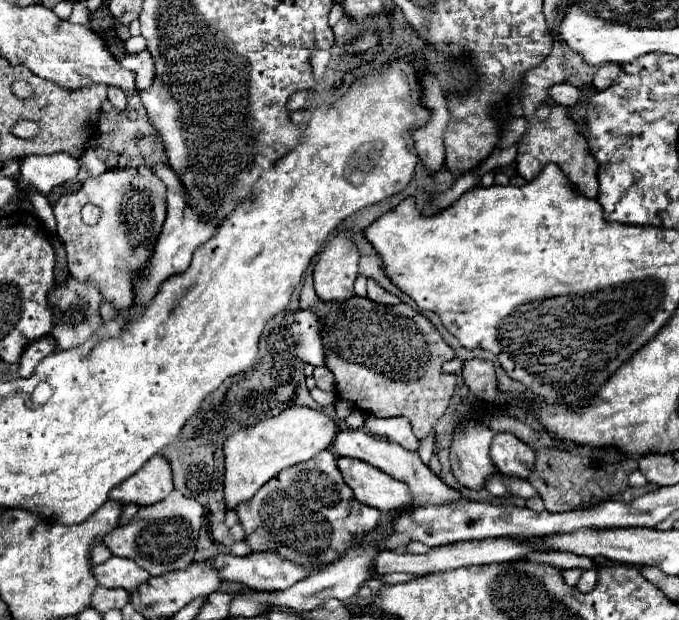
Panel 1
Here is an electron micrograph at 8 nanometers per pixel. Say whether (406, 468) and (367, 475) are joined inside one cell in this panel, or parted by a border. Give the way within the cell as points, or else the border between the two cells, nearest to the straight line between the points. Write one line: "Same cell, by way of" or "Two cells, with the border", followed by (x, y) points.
Two cells, with the border (335, 457), (343, 456), (362, 460), (362, 462), (367, 462), (379, 468), (387, 475), (403, 482), (410, 491), (412, 497), (411, 505)

